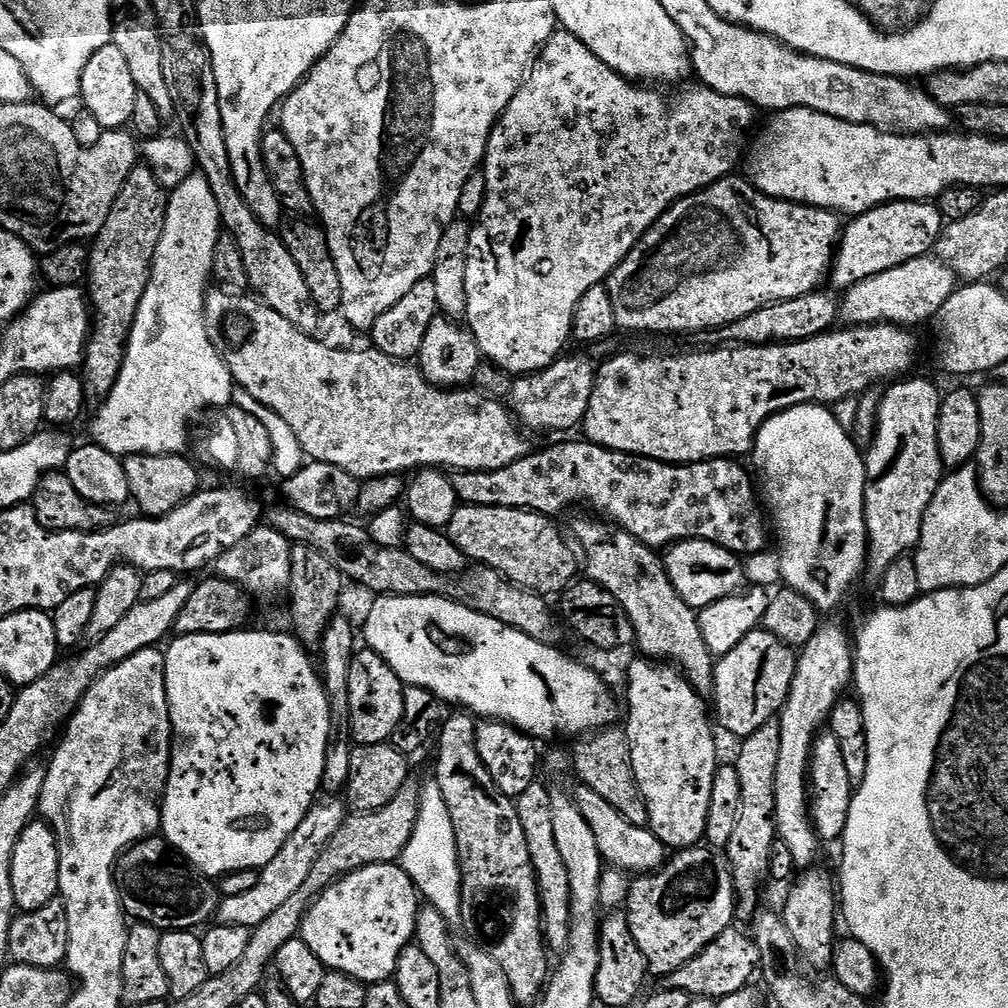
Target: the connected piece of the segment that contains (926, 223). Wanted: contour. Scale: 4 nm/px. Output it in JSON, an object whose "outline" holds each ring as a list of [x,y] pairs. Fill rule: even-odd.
{"outline":[[[893,200],[849,219],[830,268],[831,287],[847,290],[874,274],[894,270],[894,266],[929,255],[935,249],[945,223],[944,215],[935,203],[919,200]]]}

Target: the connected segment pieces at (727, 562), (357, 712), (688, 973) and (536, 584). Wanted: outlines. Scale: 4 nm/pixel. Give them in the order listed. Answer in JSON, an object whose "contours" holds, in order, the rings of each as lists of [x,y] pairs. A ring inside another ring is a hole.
{"contours":[[[[681,540],[663,553],[664,569],[682,602],[691,608],[701,609],[727,596],[734,596],[746,584],[746,564],[729,548],[719,548],[705,540]]],[[[364,646],[356,650],[353,654],[353,660],[350,662],[349,670],[350,714],[352,715],[352,723],[356,726],[354,732],[364,732],[364,736],[395,737],[406,707],[406,688],[404,692],[404,684],[405,681],[400,675],[373,648]]],[[[727,928],[722,934],[718,934],[718,938],[714,938],[714,942],[710,942],[710,946],[706,946],[706,950],[702,950],[702,954],[690,958],[686,966],[663,977],[663,987],[688,992],[693,998],[707,998],[717,1002],[723,996],[749,987],[753,983],[752,975],[756,976],[761,967],[759,948],[747,931],[739,932],[738,928]]],[[[466,504],[457,508],[454,518],[450,518],[446,529],[448,537],[462,550],[469,561],[485,568],[493,568],[522,588],[530,592],[549,594],[548,592],[563,593],[577,579],[576,556],[572,553],[573,545],[560,533],[557,521],[550,516],[544,516],[540,512],[529,512],[527,508],[495,508],[494,506],[478,506]]]]}

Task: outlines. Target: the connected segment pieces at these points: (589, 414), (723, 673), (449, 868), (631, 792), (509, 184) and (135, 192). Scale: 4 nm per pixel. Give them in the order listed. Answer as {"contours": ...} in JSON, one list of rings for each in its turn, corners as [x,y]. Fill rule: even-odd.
{"contours":[[[[869,324],[867,326],[848,326],[841,330],[825,332],[823,336],[815,336],[813,340],[803,340],[797,344],[767,344],[766,346],[716,346],[712,352],[684,352],[681,356],[635,356],[632,352],[624,352],[621,356],[609,355],[603,361],[604,365],[596,368],[596,385],[590,398],[590,406],[584,415],[582,431],[587,439],[594,444],[601,444],[615,452],[629,452],[631,456],[645,456],[648,460],[661,460],[664,464],[700,464],[703,460],[727,460],[729,458],[744,458],[756,447],[756,435],[762,425],[771,416],[790,410],[803,404],[823,404],[836,406],[839,400],[848,400],[851,396],[859,397],[867,393],[871,384],[879,380],[895,381],[904,378],[916,364],[920,356],[920,344],[916,341],[915,331],[899,324]]],[[[757,630],[746,634],[730,654],[716,660],[715,719],[717,716],[721,726],[735,738],[754,734],[754,730],[773,719],[788,700],[797,659],[797,649],[784,644],[773,633]]],[[[428,782],[420,789],[420,809],[413,836],[402,855],[404,873],[412,880],[417,893],[431,907],[437,908],[449,925],[459,925],[464,919],[462,898],[460,897],[460,859],[454,834],[454,822],[450,822],[450,810],[442,790],[435,782]],[[428,899],[428,900],[426,900]]],[[[609,726],[603,730],[596,730],[587,738],[581,739],[580,744],[570,752],[570,764],[576,767],[576,780],[581,784],[590,786],[594,794],[606,798],[626,822],[634,826],[645,826],[648,822],[648,807],[644,801],[644,795],[636,781],[636,775],[632,769],[632,748],[628,744],[628,733],[623,727]]],[[[557,30],[557,32],[545,42],[544,47],[540,49],[539,56],[536,57],[535,64],[532,65],[531,72],[528,73],[524,81],[524,85],[518,90],[518,94],[514,94],[514,98],[508,103],[506,110],[500,115],[499,122],[496,123],[496,128],[490,134],[490,138],[488,139],[488,149],[484,155],[484,163],[482,165],[482,171],[486,178],[486,202],[482,206],[482,210],[478,217],[478,223],[480,223],[480,225],[477,223],[470,234],[470,250],[468,251],[468,261],[466,262],[466,302],[468,303],[466,327],[468,331],[474,334],[474,338],[480,347],[481,357],[483,357],[487,363],[495,365],[502,371],[511,374],[513,377],[519,378],[527,376],[533,372],[543,372],[544,369],[549,368],[555,360],[561,359],[562,353],[565,351],[563,348],[567,346],[568,340],[570,341],[570,337],[572,336],[572,323],[574,322],[576,307],[578,306],[578,302],[582,302],[582,296],[586,294],[586,290],[590,290],[599,284],[604,284],[608,277],[612,275],[613,270],[627,258],[633,246],[635,246],[636,243],[656,225],[658,218],[663,212],[667,212],[677,200],[692,196],[696,192],[708,188],[711,184],[717,184],[717,182],[723,180],[724,177],[731,176],[737,171],[736,163],[738,163],[739,160],[741,163],[741,161],[745,159],[746,149],[750,144],[750,137],[753,135],[754,129],[757,127],[757,109],[749,104],[747,100],[743,100],[742,98],[734,98],[733,96],[727,96],[726,94],[718,94],[713,88],[706,88],[699,82],[693,83],[693,85],[693,88],[681,87],[679,90],[676,90],[681,90],[681,92],[676,92],[673,96],[664,97],[662,93],[655,92],[655,90],[660,91],[655,87],[637,86],[633,81],[626,79],[626,77],[619,76],[613,68],[606,66],[606,62],[599,60],[599,58],[595,56],[595,54],[593,54],[593,52],[591,52],[590,49],[588,49],[574,34],[570,34],[563,30]]],[[[138,166],[128,175],[128,181],[114,202],[110,218],[106,218],[102,230],[94,237],[96,249],[91,249],[86,277],[94,327],[84,354],[82,376],[87,387],[91,391],[93,388],[100,398],[107,397],[112,391],[124,365],[128,336],[132,333],[142,294],[152,277],[152,259],[162,238],[167,209],[166,190],[156,181],[152,169]]]]}

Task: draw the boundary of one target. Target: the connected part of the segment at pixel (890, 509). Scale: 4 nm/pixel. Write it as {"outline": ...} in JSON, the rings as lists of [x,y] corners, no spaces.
{"outline":[[[904,378],[893,383],[879,401],[876,414],[874,439],[866,452],[866,479],[864,482],[864,521],[868,527],[867,571],[873,572],[876,578],[883,577],[884,571],[899,556],[909,555],[920,540],[920,531],[926,510],[938,490],[946,469],[940,457],[938,442],[938,422],[940,421],[939,392],[928,380]]]}

